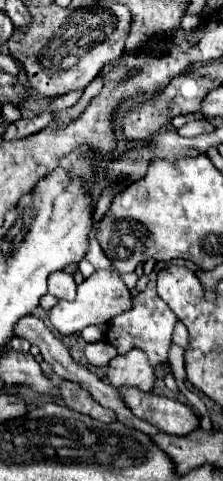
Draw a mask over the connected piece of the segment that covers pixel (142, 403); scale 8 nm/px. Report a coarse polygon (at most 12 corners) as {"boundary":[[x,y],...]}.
{"boundary":[[136,388],[120,394],[160,432],[188,436],[198,414],[178,400]]}

